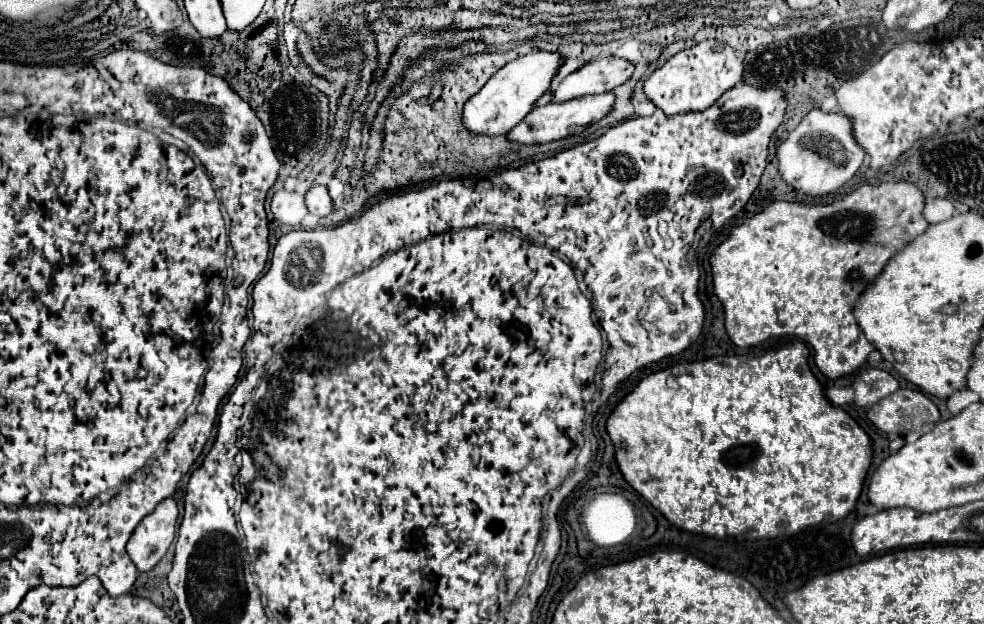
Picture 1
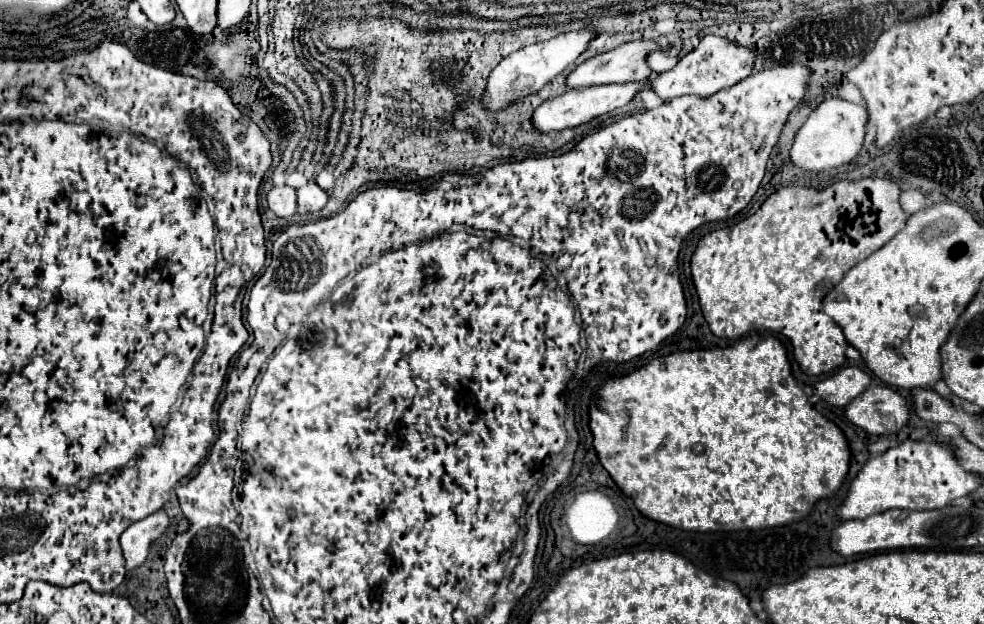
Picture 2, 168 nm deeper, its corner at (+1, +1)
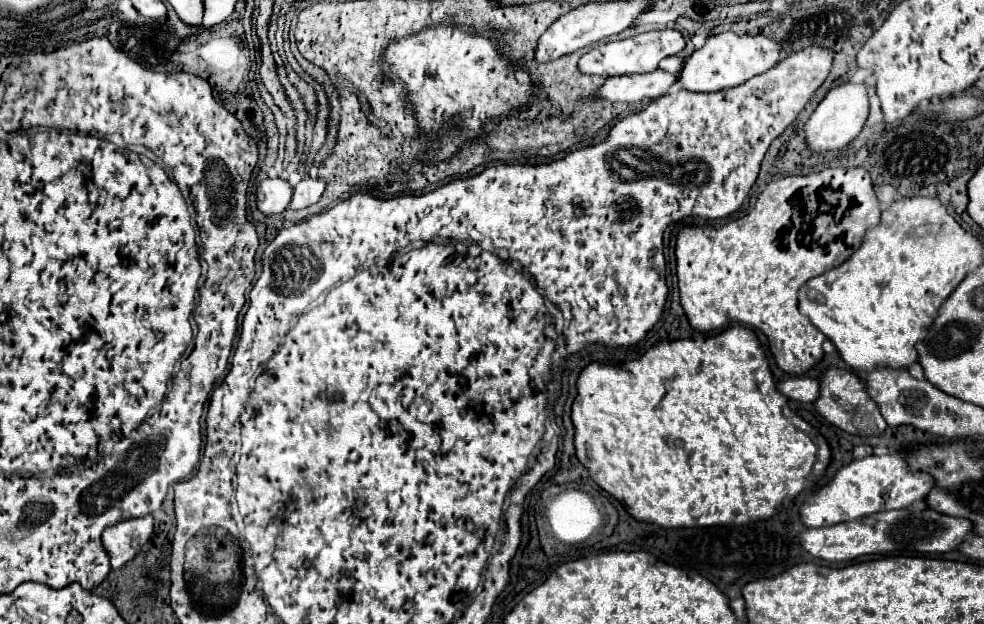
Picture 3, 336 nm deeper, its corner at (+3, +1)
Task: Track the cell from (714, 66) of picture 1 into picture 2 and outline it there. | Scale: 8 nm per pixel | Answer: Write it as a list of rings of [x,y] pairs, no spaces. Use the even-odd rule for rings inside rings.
[[[703,36],[699,42],[699,48],[685,54],[677,62],[677,66],[671,68],[669,72],[653,76],[651,86],[663,100],[671,100],[671,98],[685,96],[685,94],[695,94],[695,96],[705,98],[705,96],[719,92],[721,88],[733,86],[741,82],[743,78],[747,78],[753,70],[753,64],[755,64],[755,52],[751,48],[739,46],[721,36]]]

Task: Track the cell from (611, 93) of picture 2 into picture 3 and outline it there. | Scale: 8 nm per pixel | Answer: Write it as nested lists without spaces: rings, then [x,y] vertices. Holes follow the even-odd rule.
[[[663,70],[647,72],[647,74],[629,74],[629,76],[613,76],[597,90],[601,100],[609,102],[641,102],[645,98],[653,100],[663,96],[677,80],[677,74],[667,74]]]

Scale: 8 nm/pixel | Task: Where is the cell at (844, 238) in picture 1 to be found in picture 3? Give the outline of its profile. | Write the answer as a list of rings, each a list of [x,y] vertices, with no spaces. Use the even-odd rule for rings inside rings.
[[[827,168],[823,172],[815,172],[809,176],[787,176],[787,178],[779,178],[773,180],[757,198],[757,206],[745,214],[743,218],[737,218],[733,222],[727,222],[725,226],[713,228],[713,226],[705,226],[705,228],[681,228],[681,232],[677,234],[677,276],[679,276],[679,292],[681,292],[681,306],[689,318],[689,324],[699,330],[699,332],[713,332],[713,330],[725,330],[733,324],[743,324],[743,326],[751,326],[751,328],[759,328],[767,338],[769,338],[769,348],[771,354],[775,356],[777,364],[781,370],[789,372],[789,374],[805,374],[807,370],[811,370],[817,362],[823,360],[823,342],[827,340],[825,334],[821,334],[821,330],[817,330],[809,318],[805,318],[799,312],[797,306],[797,298],[799,292],[805,284],[805,280],[815,278],[817,274],[825,274],[825,270],[831,270],[833,266],[839,266],[841,262],[845,262],[845,258],[849,258],[853,254],[853,250],[857,250],[857,246],[861,246],[861,242],[865,240],[865,232],[873,226],[877,226],[877,222],[881,220],[881,204],[875,196],[875,188],[873,188],[873,180],[869,176],[869,172],[865,168]]]

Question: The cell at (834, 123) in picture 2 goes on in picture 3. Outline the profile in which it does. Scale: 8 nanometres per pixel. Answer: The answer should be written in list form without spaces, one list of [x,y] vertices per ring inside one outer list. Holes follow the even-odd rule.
[[[841,84],[827,92],[821,104],[815,108],[805,124],[805,146],[813,152],[835,152],[843,150],[853,138],[859,136],[869,114],[869,98],[865,84]]]

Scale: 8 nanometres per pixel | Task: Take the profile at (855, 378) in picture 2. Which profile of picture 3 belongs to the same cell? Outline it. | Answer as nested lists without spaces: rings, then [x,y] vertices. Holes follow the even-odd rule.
[[[791,378],[777,384],[779,392],[791,400],[799,402],[815,402],[817,394],[821,392],[821,384],[817,378]]]

